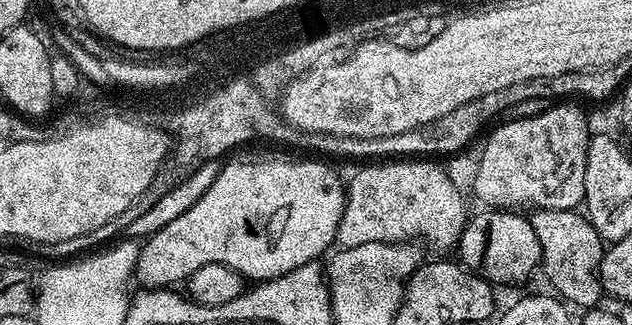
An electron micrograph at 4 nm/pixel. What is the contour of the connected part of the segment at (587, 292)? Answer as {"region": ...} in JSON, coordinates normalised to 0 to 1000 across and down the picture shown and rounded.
{"region":[[[842,643],[837,668],[843,689],[843,714],[850,714],[850,738],[856,738],[859,778],[856,831],[858,840],[866,840],[866,855],[872,865],[870,889],[905,945],[907,938],[922,942],[921,948],[946,945],[948,914],[956,914],[957,905],[954,877],[948,871],[948,815],[954,797],[957,748],[932,671],[915,643]]]}

